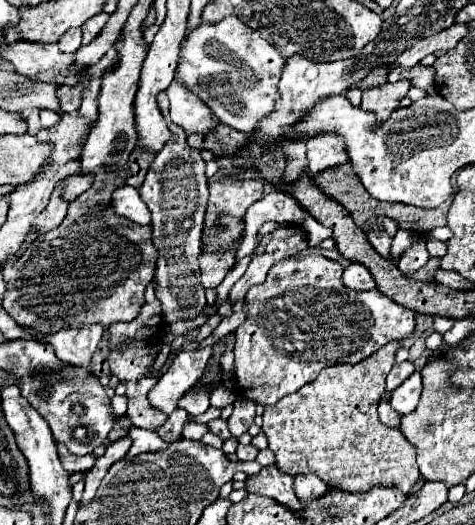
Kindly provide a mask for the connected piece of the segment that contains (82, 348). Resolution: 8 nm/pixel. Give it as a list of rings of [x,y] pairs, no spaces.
[[[91,324],[79,330],[61,330],[55,332],[51,336],[45,336],[41,332],[33,332],[33,336],[37,336],[37,340],[51,344],[55,348],[55,354],[59,356],[59,360],[73,364],[73,366],[83,366],[89,370],[91,364],[91,356],[101,340],[103,334],[103,326],[101,324]]]

